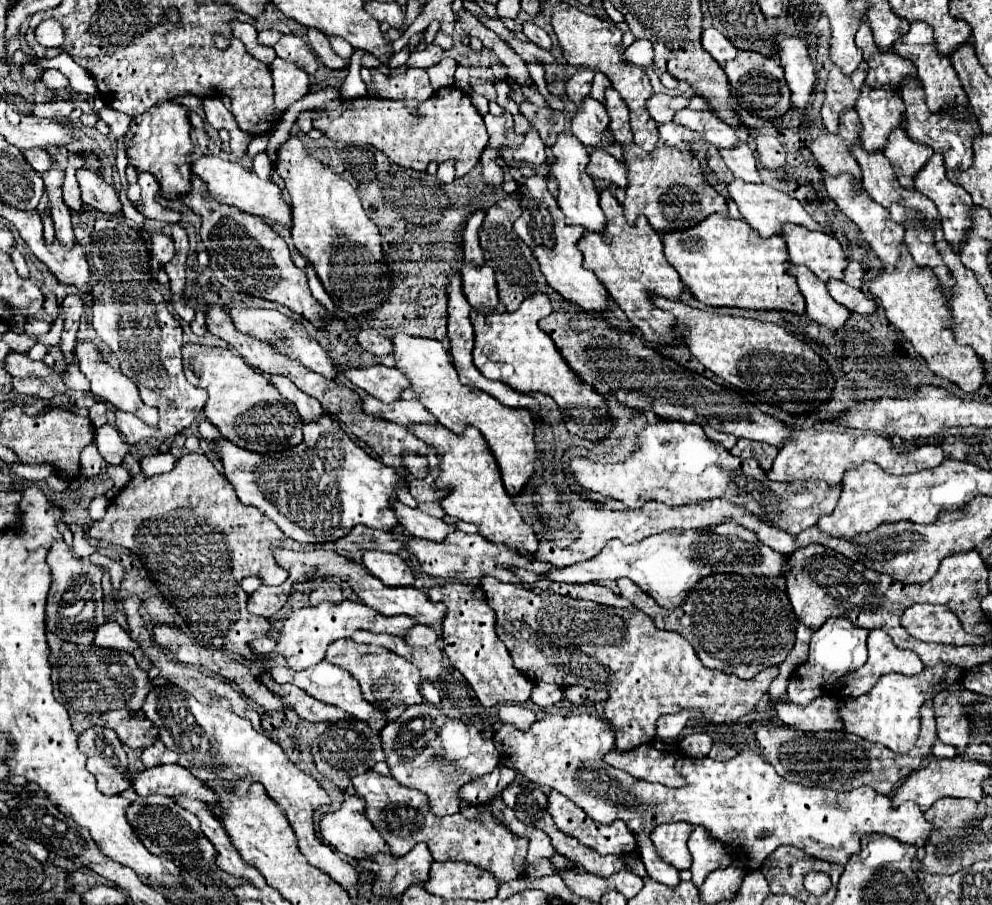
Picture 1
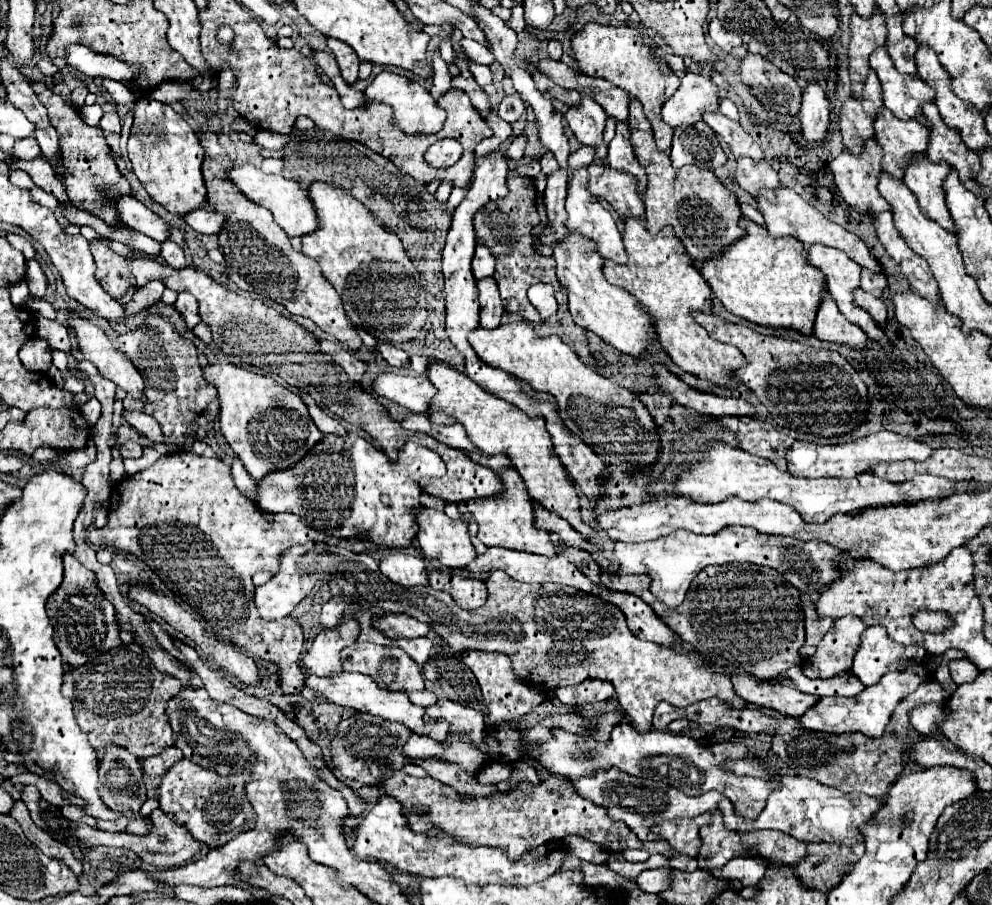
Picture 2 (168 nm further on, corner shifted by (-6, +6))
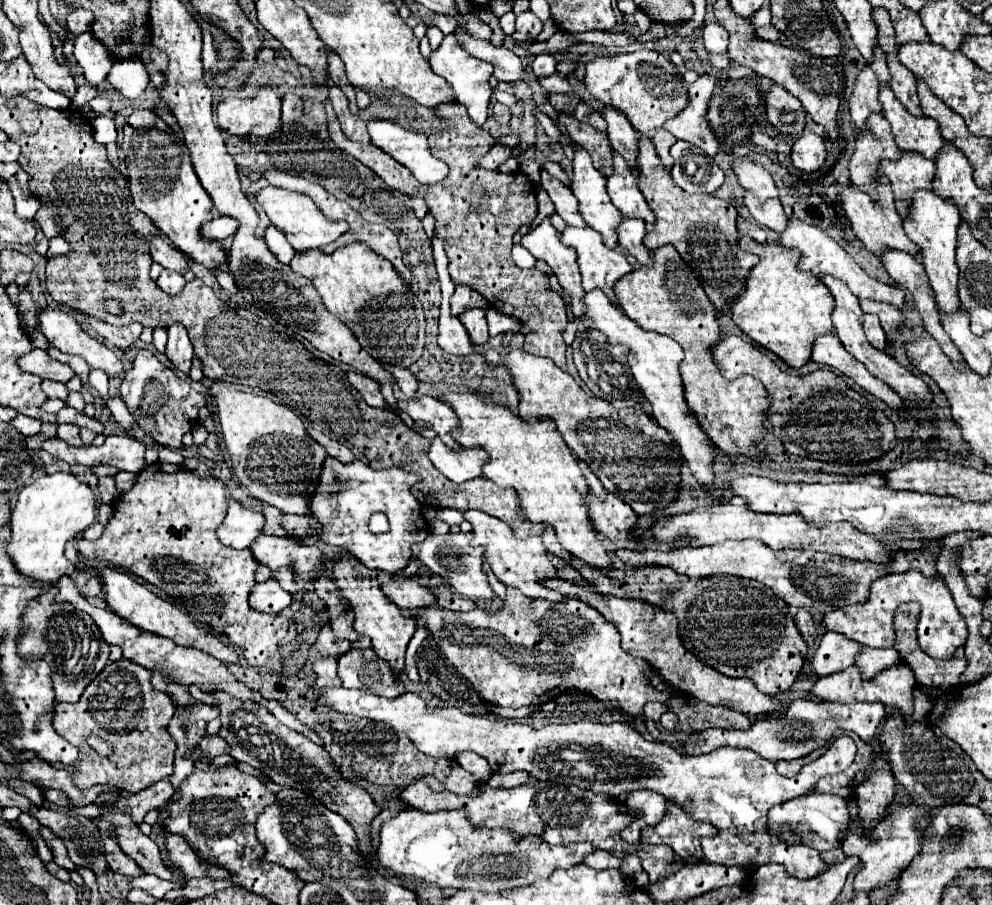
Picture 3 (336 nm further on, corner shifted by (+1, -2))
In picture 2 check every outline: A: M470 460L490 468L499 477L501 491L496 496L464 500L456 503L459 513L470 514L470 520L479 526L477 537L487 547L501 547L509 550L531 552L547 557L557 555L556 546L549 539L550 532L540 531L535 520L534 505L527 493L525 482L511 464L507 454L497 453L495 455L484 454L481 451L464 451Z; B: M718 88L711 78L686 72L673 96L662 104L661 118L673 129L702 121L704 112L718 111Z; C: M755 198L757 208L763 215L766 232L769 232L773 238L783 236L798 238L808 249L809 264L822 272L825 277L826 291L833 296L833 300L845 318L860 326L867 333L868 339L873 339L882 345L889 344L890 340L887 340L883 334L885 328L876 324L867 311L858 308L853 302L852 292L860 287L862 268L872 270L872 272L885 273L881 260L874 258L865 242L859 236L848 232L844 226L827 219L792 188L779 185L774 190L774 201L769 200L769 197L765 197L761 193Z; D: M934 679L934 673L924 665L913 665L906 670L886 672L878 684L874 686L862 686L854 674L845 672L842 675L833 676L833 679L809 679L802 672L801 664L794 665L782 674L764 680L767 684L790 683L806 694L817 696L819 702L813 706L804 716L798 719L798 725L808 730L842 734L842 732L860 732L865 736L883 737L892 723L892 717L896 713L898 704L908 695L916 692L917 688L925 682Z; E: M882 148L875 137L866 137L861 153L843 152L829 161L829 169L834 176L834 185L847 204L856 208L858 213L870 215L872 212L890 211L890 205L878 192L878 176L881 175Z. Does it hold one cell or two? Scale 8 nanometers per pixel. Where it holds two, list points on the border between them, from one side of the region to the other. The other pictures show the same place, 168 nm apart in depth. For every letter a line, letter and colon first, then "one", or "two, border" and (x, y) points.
A: one
B: one
C: two, border (807, 248), (815, 242), (838, 247), (862, 267)
D: two, border (866, 687), (852, 696), (832, 695), (819, 698)
E: one

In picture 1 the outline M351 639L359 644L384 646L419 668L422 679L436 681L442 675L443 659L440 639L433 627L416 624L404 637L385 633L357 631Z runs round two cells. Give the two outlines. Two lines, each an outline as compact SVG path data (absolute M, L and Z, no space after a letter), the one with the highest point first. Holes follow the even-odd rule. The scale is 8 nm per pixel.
M420 624L412 626L411 630L408 630L407 634L403 637L403 640L411 646L429 646L430 644L440 642L433 627Z
M366 631L353 633L351 639L359 644L384 646L394 654L406 658L408 662L419 668L422 679L435 682L442 675L442 663L445 655L439 643L430 644L429 646L411 646L403 640L403 637Z

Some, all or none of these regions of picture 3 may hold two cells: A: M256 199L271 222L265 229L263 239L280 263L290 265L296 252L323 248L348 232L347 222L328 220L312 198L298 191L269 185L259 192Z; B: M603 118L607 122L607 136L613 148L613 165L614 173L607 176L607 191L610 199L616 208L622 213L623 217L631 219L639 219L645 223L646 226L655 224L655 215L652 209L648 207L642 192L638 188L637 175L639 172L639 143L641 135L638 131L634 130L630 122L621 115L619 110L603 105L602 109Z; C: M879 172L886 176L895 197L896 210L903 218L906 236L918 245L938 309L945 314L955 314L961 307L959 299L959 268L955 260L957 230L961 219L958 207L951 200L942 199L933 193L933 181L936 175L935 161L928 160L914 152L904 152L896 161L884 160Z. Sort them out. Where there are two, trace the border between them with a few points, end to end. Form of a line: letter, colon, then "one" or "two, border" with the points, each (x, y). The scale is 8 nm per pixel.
A: two, border (271, 223), (282, 232), (295, 252)
B: two, border (613, 151), (623, 159), (627, 167), (635, 174)
C: two, border (932, 192), (929, 190), (919, 190), (909, 205), (908, 215), (903, 219)

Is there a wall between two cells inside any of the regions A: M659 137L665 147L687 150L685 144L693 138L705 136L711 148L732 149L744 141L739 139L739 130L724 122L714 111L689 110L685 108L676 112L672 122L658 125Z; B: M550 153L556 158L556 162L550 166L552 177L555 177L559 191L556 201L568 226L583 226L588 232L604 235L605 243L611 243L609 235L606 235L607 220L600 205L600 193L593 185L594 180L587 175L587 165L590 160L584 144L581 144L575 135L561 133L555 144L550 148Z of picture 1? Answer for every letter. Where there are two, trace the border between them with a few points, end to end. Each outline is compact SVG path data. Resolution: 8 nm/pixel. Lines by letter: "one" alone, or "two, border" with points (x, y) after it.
A: two, border (672, 122), (689, 127), (697, 136)
B: one

